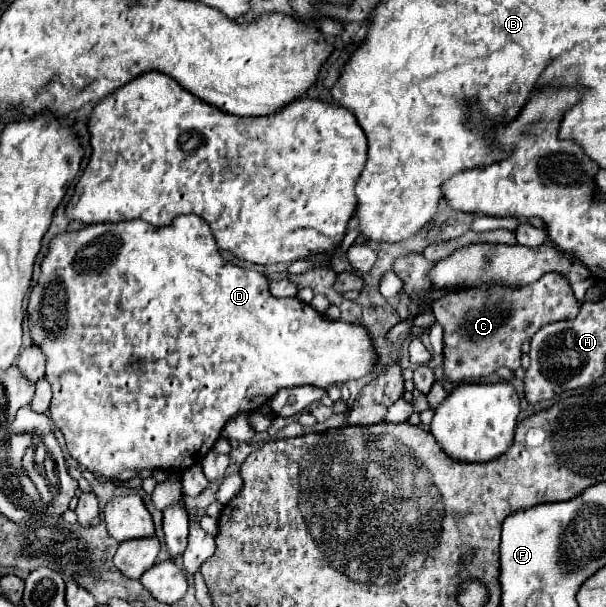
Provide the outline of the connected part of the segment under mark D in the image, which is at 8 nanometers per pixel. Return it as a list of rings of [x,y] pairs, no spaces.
[[[179,215],[175,217],[169,225],[165,227],[151,227],[151,223],[143,223],[143,221],[131,221],[131,223],[109,223],[109,227],[103,227],[103,225],[91,225],[91,227],[83,227],[79,231],[73,231],[73,233],[61,233],[61,235],[55,235],[49,243],[49,253],[45,255],[43,263],[41,263],[41,275],[39,275],[39,281],[37,285],[33,287],[31,295],[29,297],[45,297],[43,303],[41,303],[41,309],[39,309],[39,321],[35,323],[29,323],[29,333],[31,333],[31,339],[33,343],[45,353],[47,357],[47,365],[45,365],[45,379],[51,383],[51,389],[53,389],[53,399],[51,399],[51,409],[49,409],[49,417],[53,419],[55,427],[63,433],[65,437],[65,443],[67,443],[67,449],[71,453],[71,457],[75,461],[79,461],[81,467],[85,467],[87,471],[91,473],[97,473],[101,477],[107,477],[107,479],[117,479],[117,475],[121,471],[127,471],[127,469],[135,469],[135,471],[141,471],[141,469],[165,469],[165,471],[183,471],[183,469],[189,469],[193,465],[197,465],[209,451],[211,447],[215,445],[215,441],[219,439],[221,435],[221,429],[223,425],[235,417],[237,413],[251,413],[255,409],[259,409],[263,403],[267,403],[279,389],[283,387],[297,387],[297,385],[315,385],[315,387],[321,387],[321,389],[327,389],[329,385],[333,383],[345,383],[349,379],[359,379],[363,375],[367,375],[373,365],[375,365],[375,351],[373,351],[373,345],[371,345],[371,337],[369,333],[361,327],[361,325],[349,325],[349,323],[341,323],[341,321],[327,321],[323,315],[319,315],[313,307],[301,303],[297,297],[273,297],[271,291],[269,291],[269,281],[265,279],[265,275],[253,271],[253,269],[245,269],[245,267],[239,267],[239,265],[233,265],[229,261],[225,261],[219,253],[219,247],[217,247],[217,241],[209,229],[209,225],[199,219],[197,215]]]

